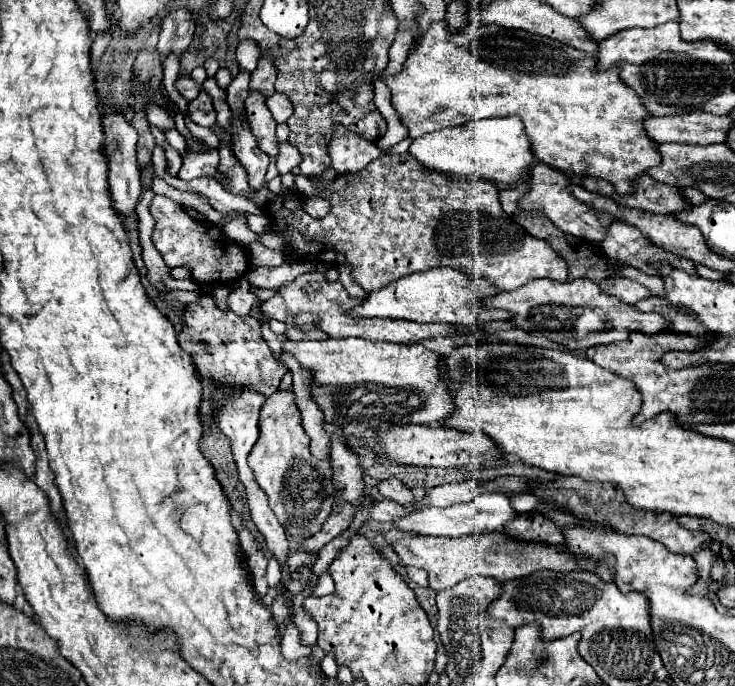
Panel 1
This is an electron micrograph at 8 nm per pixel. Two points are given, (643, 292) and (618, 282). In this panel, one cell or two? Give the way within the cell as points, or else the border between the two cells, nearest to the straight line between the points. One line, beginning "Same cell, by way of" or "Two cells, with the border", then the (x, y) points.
Same cell, by way of (631, 287)

